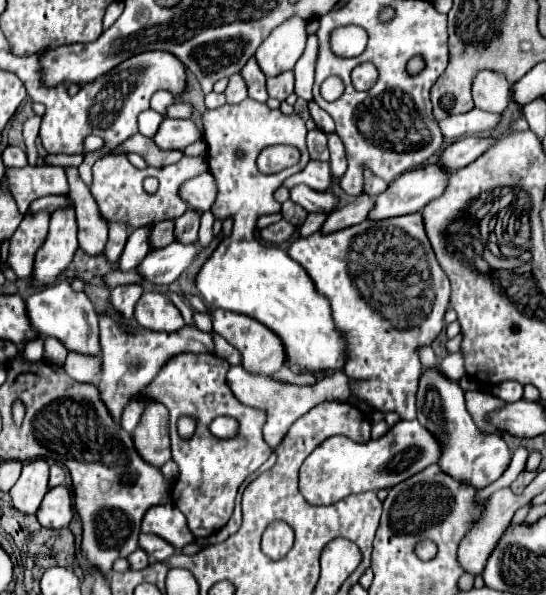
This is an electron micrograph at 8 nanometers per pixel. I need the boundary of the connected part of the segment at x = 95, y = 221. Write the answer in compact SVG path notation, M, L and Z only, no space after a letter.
M64 167L68 185L70 185L70 199L76 203L76 219L78 219L78 243L80 249L86 251L90 257L104 255L104 247L108 241L108 223L98 215L98 205L94 197L90 197L88 187L78 177L76 167Z

